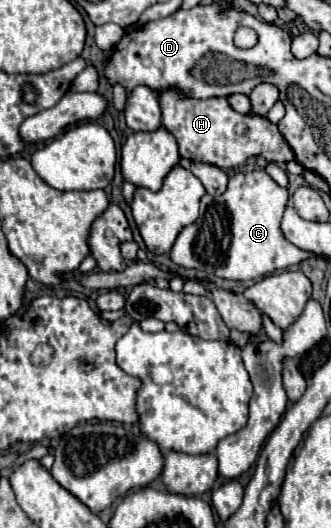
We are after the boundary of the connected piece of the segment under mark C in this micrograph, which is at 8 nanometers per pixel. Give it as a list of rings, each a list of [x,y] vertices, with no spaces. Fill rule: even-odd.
[[[263,169],[237,173],[231,177],[223,195],[205,195],[201,199],[199,219],[179,233],[169,257],[181,267],[199,269],[209,275],[235,281],[257,279],[297,265],[307,257],[315,257],[313,253],[297,249],[281,233],[279,223],[287,199],[287,189],[279,187]]]

